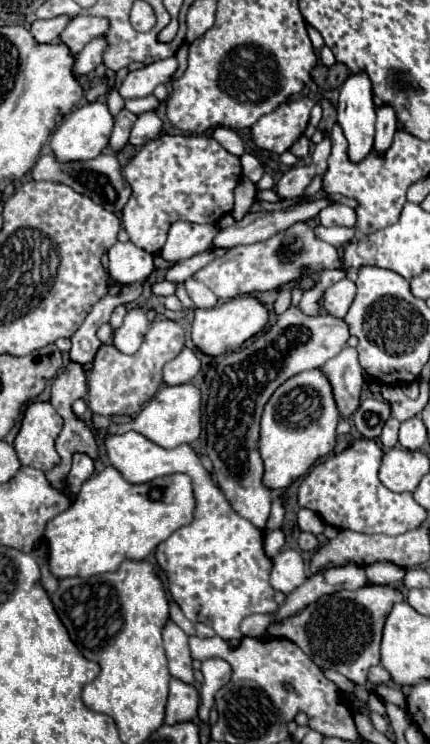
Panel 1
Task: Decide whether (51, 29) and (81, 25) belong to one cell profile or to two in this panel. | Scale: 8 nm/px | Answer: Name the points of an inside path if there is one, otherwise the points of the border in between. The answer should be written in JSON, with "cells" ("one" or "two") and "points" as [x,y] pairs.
{"cells":"two","points":[[59,39],[60,34],[67,28],[67,25],[70,24],[73,17]]}

